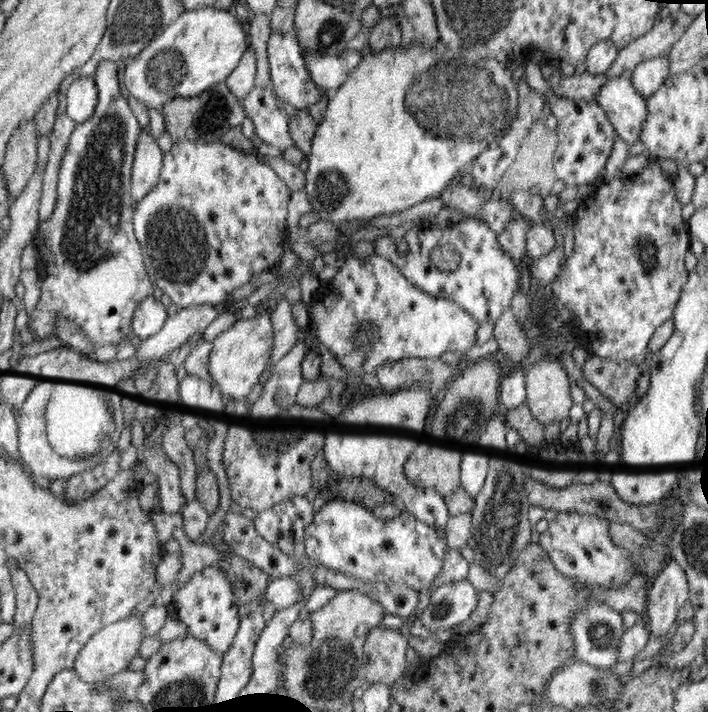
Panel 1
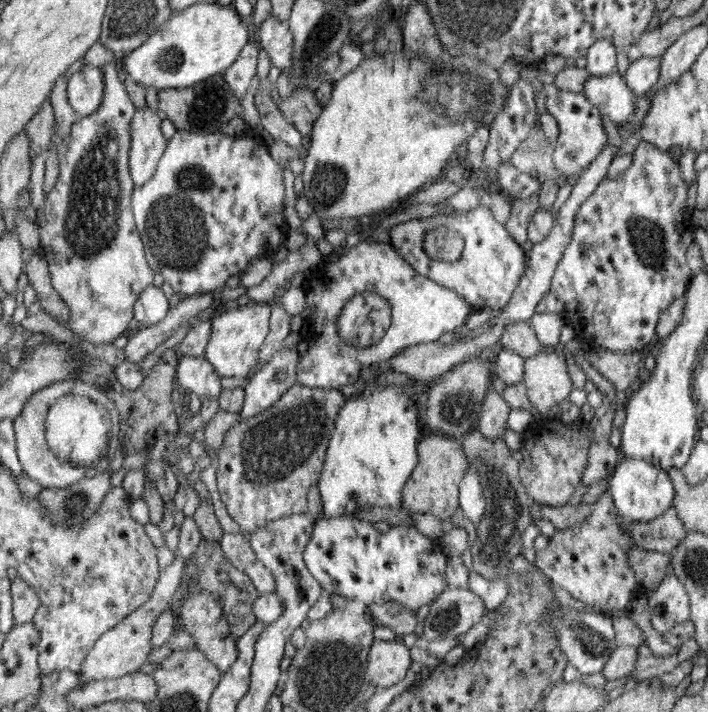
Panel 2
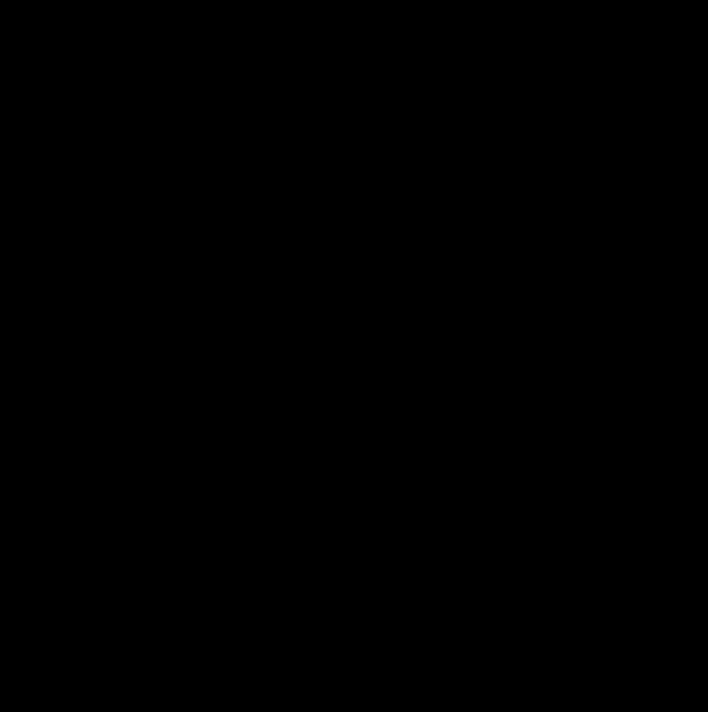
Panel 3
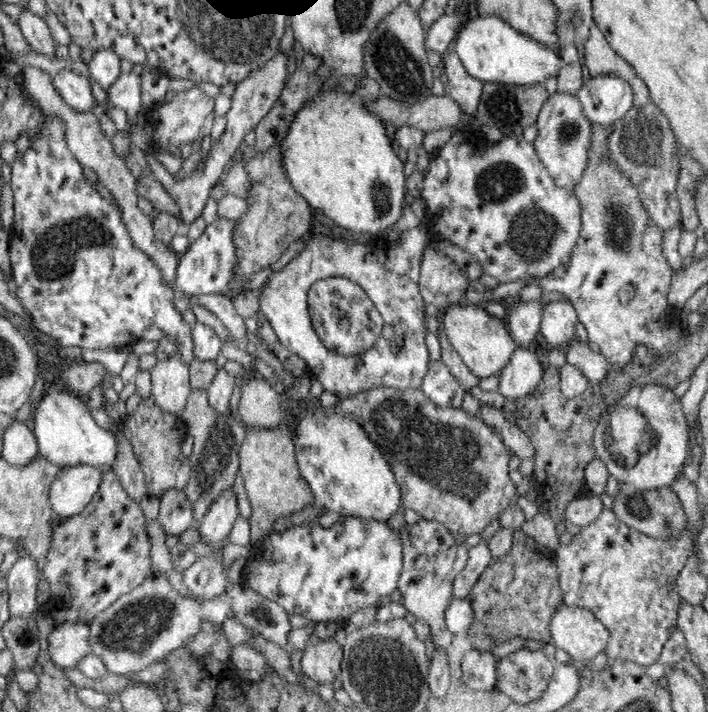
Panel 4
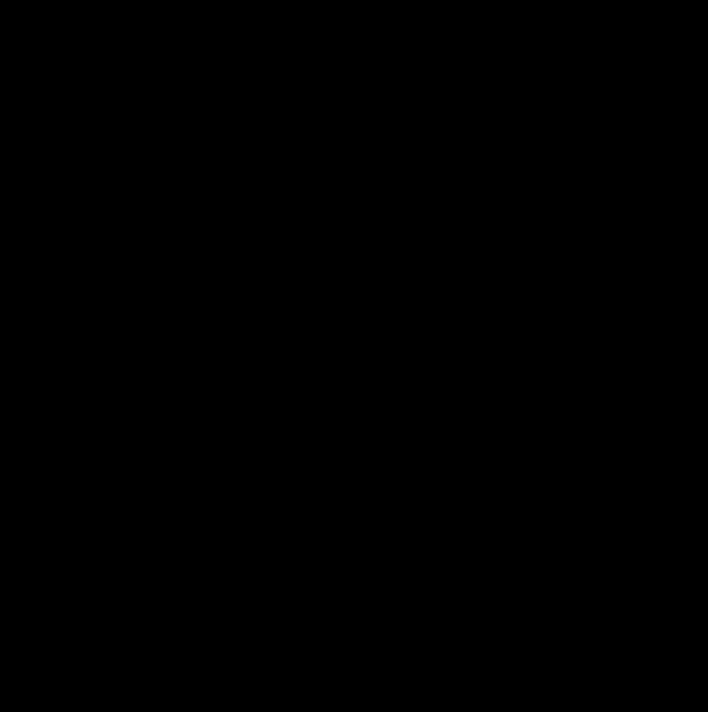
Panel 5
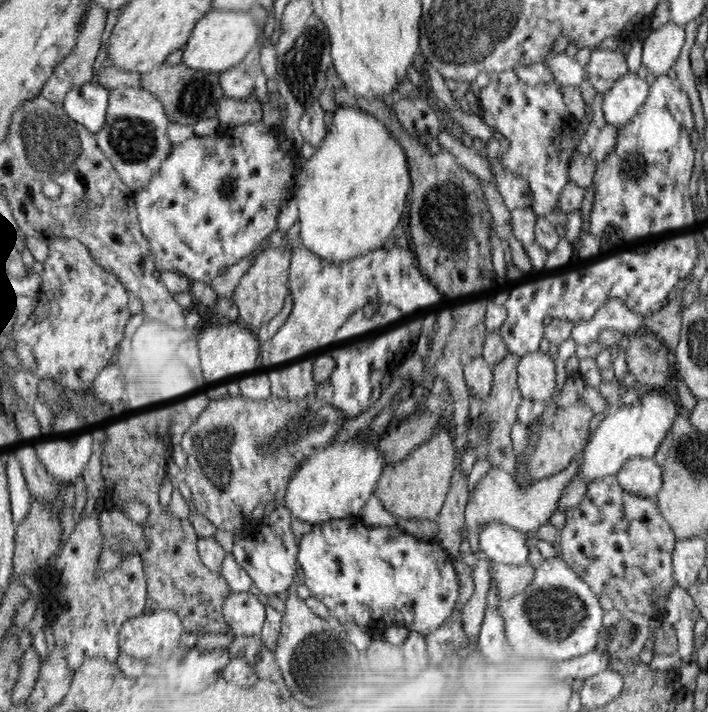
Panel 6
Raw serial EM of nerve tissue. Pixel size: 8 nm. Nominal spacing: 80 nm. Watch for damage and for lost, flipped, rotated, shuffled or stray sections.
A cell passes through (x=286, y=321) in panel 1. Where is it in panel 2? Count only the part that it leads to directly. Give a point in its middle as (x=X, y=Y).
(x=279, y=322)

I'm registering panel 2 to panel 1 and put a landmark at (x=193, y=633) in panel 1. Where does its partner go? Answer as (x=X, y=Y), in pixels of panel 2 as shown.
(x=192, y=643)

